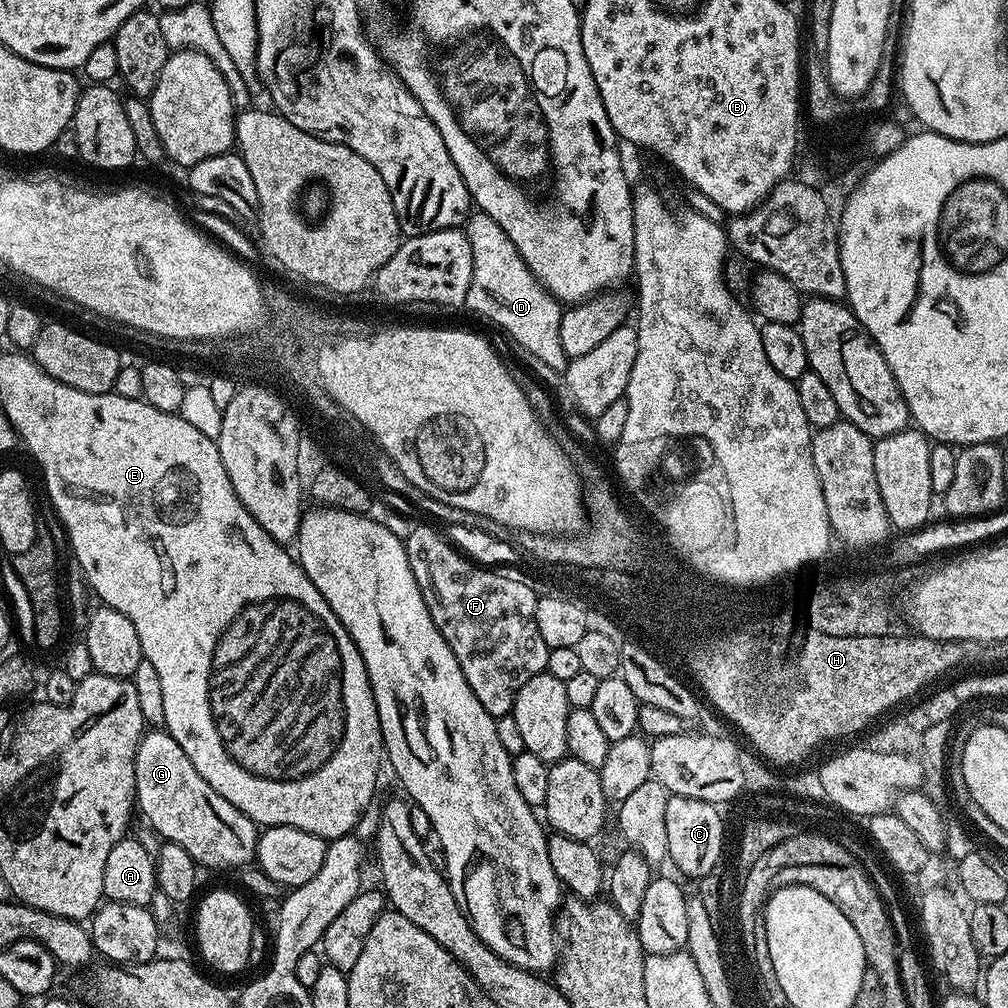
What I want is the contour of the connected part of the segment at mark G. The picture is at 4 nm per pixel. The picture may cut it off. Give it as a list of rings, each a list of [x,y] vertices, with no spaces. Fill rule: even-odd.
[[[148,730],[140,739],[140,745],[136,751],[134,762],[134,774],[136,775],[136,808],[148,819],[148,824],[161,837],[161,841],[182,846],[190,858],[196,860],[201,869],[204,868],[236,868],[243,870],[256,859],[256,842],[258,839],[258,826],[247,816],[238,810],[198,770],[194,770],[194,762],[186,758],[186,750],[174,742],[174,738],[167,730]]]

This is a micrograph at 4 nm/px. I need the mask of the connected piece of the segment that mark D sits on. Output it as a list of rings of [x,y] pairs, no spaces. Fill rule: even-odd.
[[[479,210],[473,211],[466,221],[466,231],[472,255],[470,290],[464,299],[466,308],[509,332],[513,342],[521,344],[525,353],[534,354],[552,370],[563,373],[569,358],[562,350],[562,338],[558,338],[561,301],[536,281],[514,242],[506,238],[506,230],[502,230],[494,218]]]

